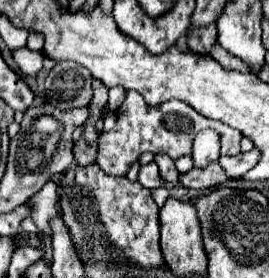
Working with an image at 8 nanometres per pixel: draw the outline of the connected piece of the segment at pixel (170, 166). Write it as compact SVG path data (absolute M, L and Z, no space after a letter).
M156 154L156 160L154 160L154 162L158 164L160 174L162 174L162 178L164 178L166 182L176 182L176 184L178 184L178 176L180 176L180 172L176 170L172 158L168 158L166 154Z

